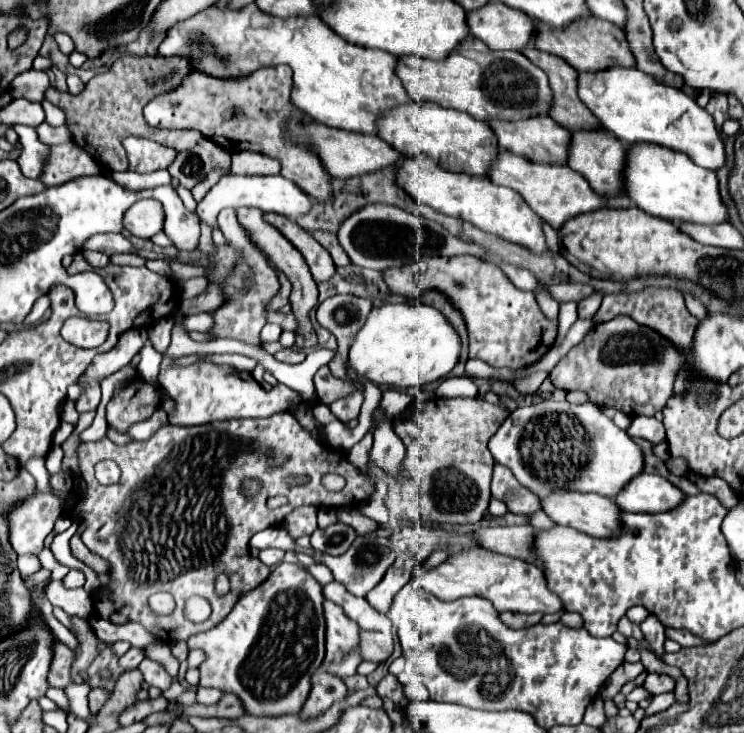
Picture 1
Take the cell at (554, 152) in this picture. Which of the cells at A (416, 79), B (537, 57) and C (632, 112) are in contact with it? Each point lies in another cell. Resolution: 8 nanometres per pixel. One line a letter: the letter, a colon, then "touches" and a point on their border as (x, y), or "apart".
A: touches (517, 119)
B: touches (559, 123)
C: apart

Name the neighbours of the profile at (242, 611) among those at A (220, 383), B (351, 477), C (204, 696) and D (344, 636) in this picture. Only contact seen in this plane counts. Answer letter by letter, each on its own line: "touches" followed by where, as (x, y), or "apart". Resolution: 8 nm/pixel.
A: apart
B: touches (233, 606)
C: touches (212, 687)
D: touches (324, 631)

